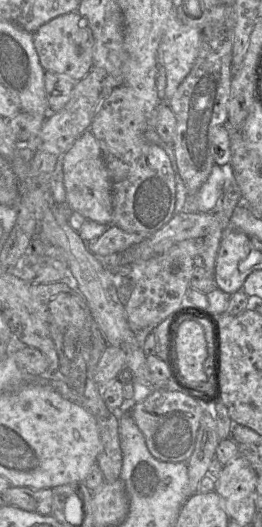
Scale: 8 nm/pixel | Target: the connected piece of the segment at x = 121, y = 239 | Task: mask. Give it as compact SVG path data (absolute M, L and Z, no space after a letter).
M108 225L107 230L97 239L88 243L89 250L102 258L113 253L119 253L137 244L153 233L129 233L115 225Z

